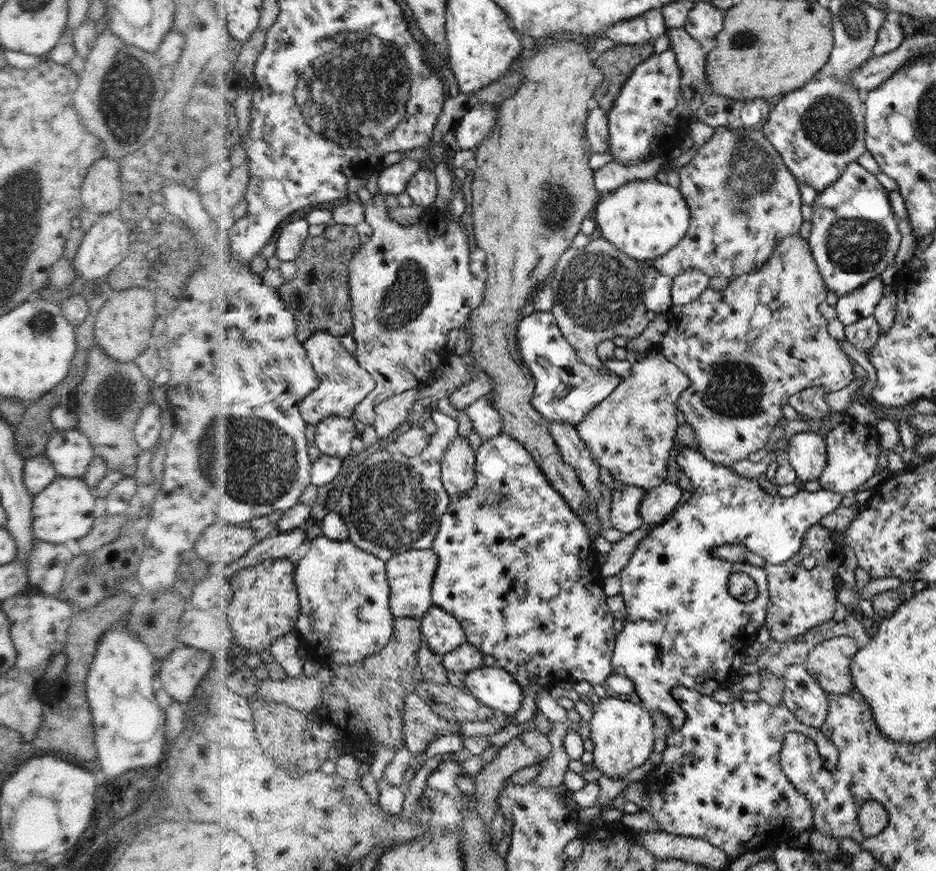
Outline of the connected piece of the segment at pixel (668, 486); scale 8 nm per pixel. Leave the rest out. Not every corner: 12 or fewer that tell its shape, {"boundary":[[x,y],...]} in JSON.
{"boundary":[[663,483],[640,505],[647,527],[664,522],[682,500],[682,487]]}

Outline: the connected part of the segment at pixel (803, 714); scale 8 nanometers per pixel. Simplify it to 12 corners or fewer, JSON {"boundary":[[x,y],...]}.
{"boundary":[[804,664],[784,673],[783,702],[819,729],[829,694]]}

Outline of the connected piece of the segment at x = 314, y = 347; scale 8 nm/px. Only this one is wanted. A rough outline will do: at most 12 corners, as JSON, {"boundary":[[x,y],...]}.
{"boundary":[[342,338],[305,343],[323,381],[301,406],[316,427],[355,419],[377,387]]}

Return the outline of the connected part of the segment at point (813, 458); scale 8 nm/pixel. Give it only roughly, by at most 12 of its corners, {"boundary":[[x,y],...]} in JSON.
{"boundary":[[800,431],[788,457],[800,485],[827,468],[826,438]]}

